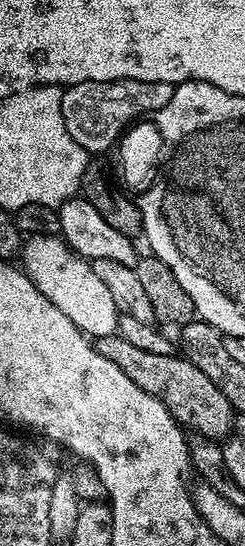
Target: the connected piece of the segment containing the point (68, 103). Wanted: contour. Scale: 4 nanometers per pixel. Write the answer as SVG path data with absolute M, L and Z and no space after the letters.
M112 80L111 82L83 82L70 84L61 93L61 113L67 126L67 134L79 142L90 154L100 154L106 145L113 142L117 129L126 121L135 118L145 108L157 108L169 100L169 88L161 88L159 82L139 82L138 80Z

